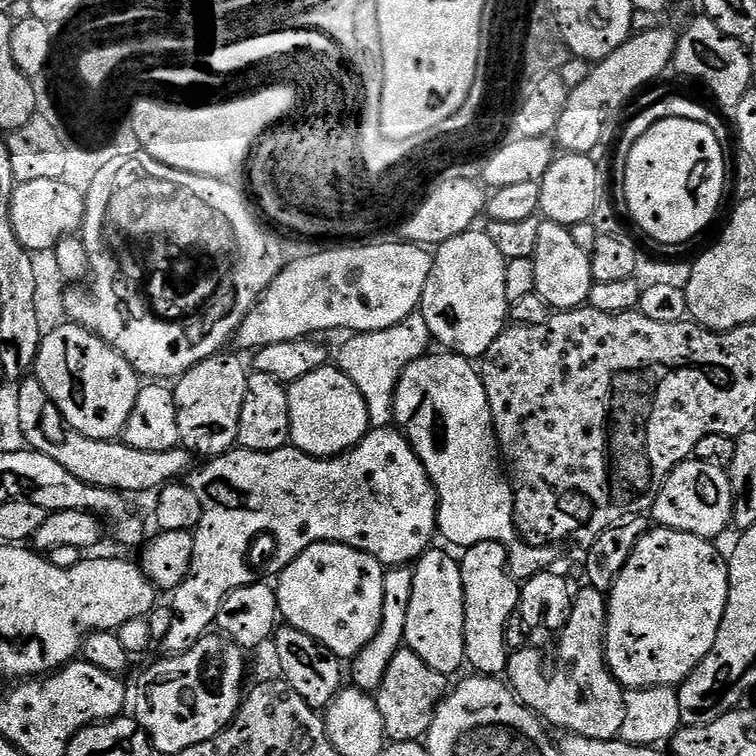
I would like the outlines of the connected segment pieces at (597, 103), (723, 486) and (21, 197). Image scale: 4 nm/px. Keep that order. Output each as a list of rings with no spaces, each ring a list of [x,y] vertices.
[[[648,28],[645,32],[637,31],[629,36],[628,40],[614,54],[599,61],[591,69],[589,77],[577,88],[571,89],[568,93],[566,110],[562,110],[562,118],[558,118],[558,126],[554,133],[554,140],[565,153],[568,154],[592,154],[599,146],[600,139],[604,136],[604,127],[608,119],[635,94],[639,88],[647,86],[651,80],[656,80],[673,63],[676,54],[676,42],[678,39],[677,29],[672,28]]]
[[[689,458],[664,479],[664,484],[652,503],[650,516],[661,528],[682,530],[686,534],[698,534],[702,538],[715,541],[716,536],[722,535],[728,527],[733,527],[733,503],[732,482],[727,471]]]
[[[38,178],[38,182],[17,183],[12,195],[12,221],[18,242],[33,254],[51,253],[64,239],[79,233],[84,226],[84,197],[67,179]]]

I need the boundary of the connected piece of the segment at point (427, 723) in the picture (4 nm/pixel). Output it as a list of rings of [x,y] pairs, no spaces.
[[[407,646],[401,647],[394,658],[390,658],[390,666],[386,666],[386,678],[382,678],[382,686],[374,694],[382,714],[385,737],[397,744],[411,740],[423,741],[434,722],[438,706],[449,691],[449,677],[438,674],[438,670],[430,670],[430,666],[426,666],[418,654],[411,652]]]

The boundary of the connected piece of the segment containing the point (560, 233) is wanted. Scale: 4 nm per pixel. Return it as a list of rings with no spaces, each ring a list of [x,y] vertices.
[[[541,219],[538,226],[538,246],[531,260],[534,262],[535,293],[552,310],[582,308],[588,304],[588,295],[594,283],[592,278],[592,257],[589,249],[584,248],[572,237],[573,229],[566,224]]]

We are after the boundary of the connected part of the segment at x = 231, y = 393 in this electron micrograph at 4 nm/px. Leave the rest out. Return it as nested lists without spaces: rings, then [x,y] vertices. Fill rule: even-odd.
[[[217,354],[206,358],[185,372],[174,384],[180,444],[197,457],[204,456],[200,458],[222,456],[237,447],[238,418],[242,418],[242,402],[246,402],[246,386],[250,372],[249,369],[244,369],[244,364],[238,357],[228,355]]]

